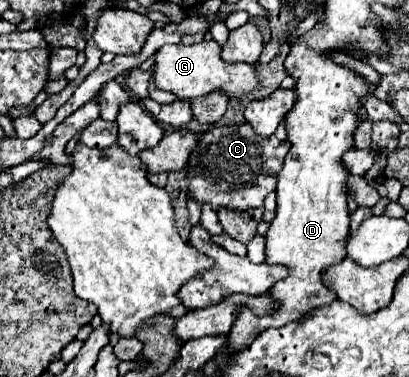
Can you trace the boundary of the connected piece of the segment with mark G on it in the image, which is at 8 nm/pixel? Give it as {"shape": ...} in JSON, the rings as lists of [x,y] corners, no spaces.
{"shape":[[[203,40],[193,46],[183,44],[167,44],[157,50],[157,62],[153,70],[155,82],[159,90],[175,94],[179,100],[195,100],[205,98],[211,90],[223,90],[231,100],[241,98],[253,90],[261,88],[261,80],[257,78],[257,70],[251,64],[227,64],[221,58],[221,46],[215,40]]]}

